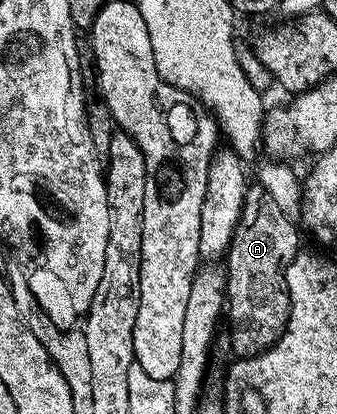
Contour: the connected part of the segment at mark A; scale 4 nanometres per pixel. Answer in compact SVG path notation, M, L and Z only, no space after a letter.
M254 184L247 189L242 215L224 255L228 322L230 318L228 333L231 348L238 358L254 358L271 350L286 330L290 319L286 269L300 252L299 227L290 222L293 222L291 215L280 212L276 200L268 196L263 186Z

